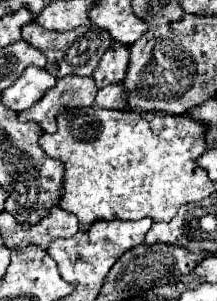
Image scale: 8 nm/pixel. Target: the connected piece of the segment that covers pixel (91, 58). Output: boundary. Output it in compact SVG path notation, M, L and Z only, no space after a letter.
M30 22L22 28L22 40L26 40L30 46L34 46L36 50L40 50L46 56L46 70L56 78L64 78L68 74L92 76L100 58L112 44L110 34L94 24L74 28L74 32L46 32L46 30L38 28L34 22Z

